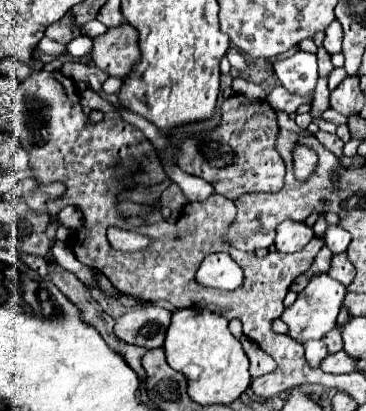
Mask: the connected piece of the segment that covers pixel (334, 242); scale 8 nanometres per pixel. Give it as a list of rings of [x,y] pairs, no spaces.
[[[332,225],[332,227],[328,227],[328,231],[326,231],[326,235],[324,235],[324,241],[326,241],[326,247],[328,247],[334,255],[346,253],[346,249],[348,249],[348,245],[350,245],[350,233],[344,231],[344,229],[338,227],[338,225]]]

